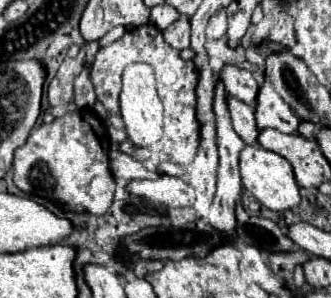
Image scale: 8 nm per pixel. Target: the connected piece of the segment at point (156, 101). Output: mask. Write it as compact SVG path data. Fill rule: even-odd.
M134 62L126 66L122 74L122 90L120 90L120 116L124 122L124 132L128 140L138 148L148 148L150 144L162 138L162 102L156 94L154 68L146 62Z

